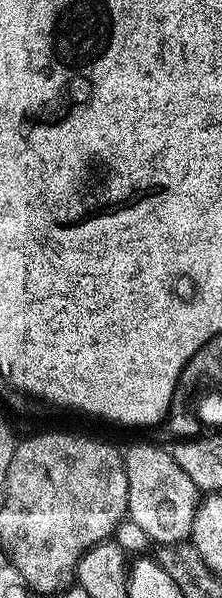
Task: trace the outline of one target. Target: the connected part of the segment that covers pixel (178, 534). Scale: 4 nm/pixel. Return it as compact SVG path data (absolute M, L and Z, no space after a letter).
M140 442L129 450L123 451L124 467L126 468L126 480L128 481L128 512L127 517L132 519L145 535L156 544L167 544L170 542L183 542L192 533L194 524L194 512L201 500L201 491L196 489L194 480L178 468L174 456L167 449L160 446L151 446L148 442Z

